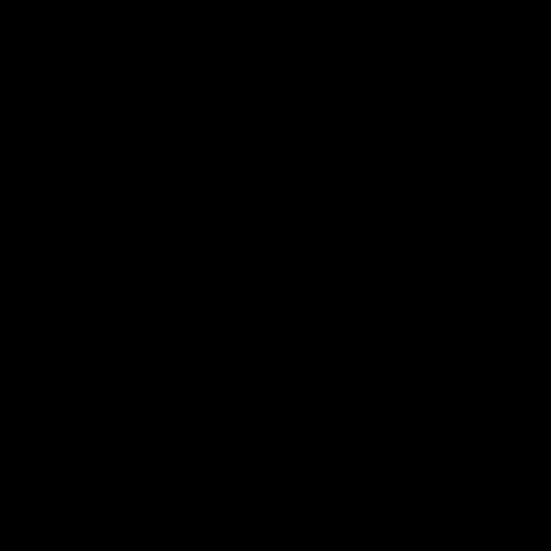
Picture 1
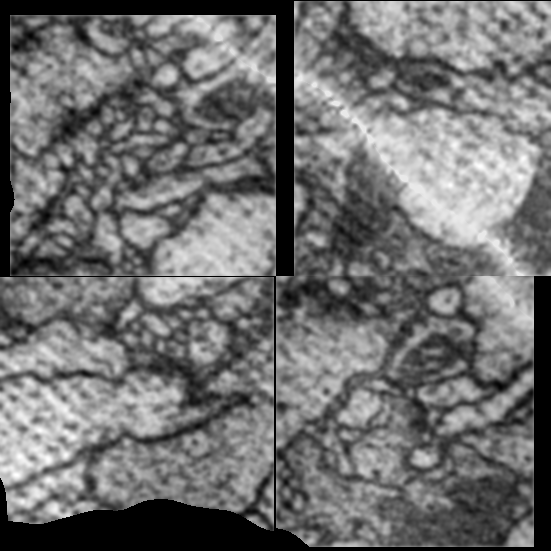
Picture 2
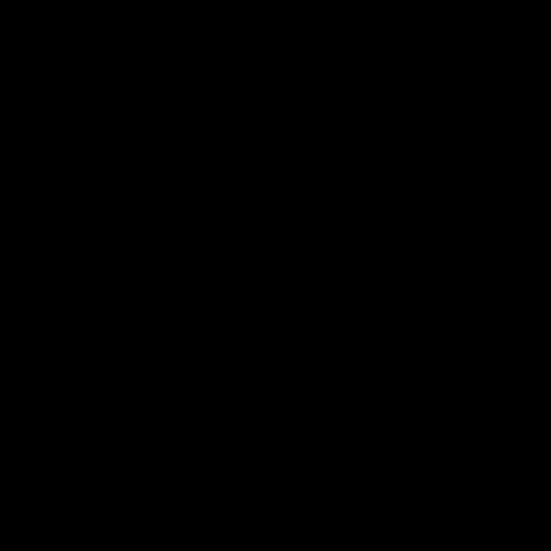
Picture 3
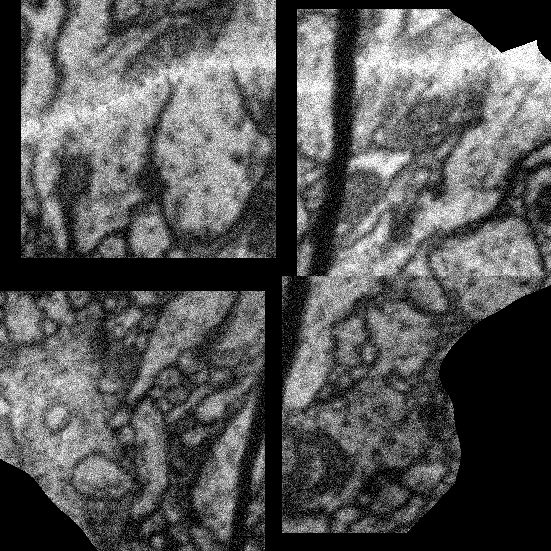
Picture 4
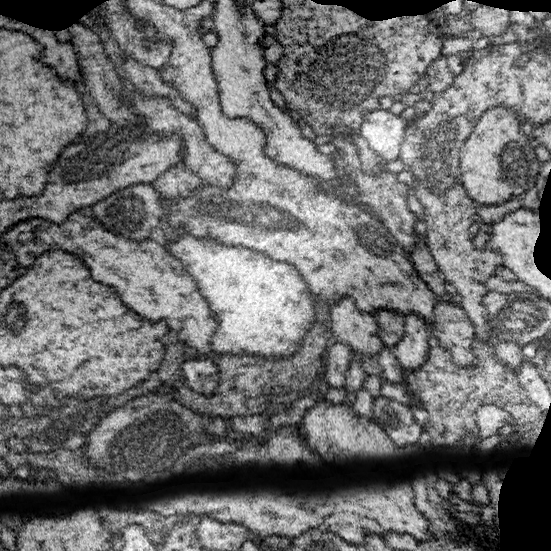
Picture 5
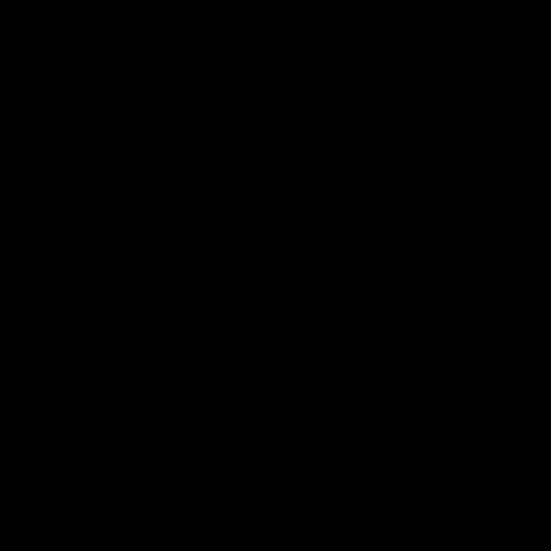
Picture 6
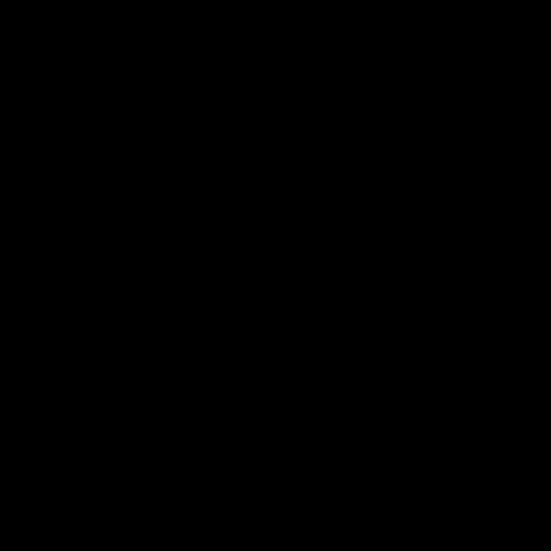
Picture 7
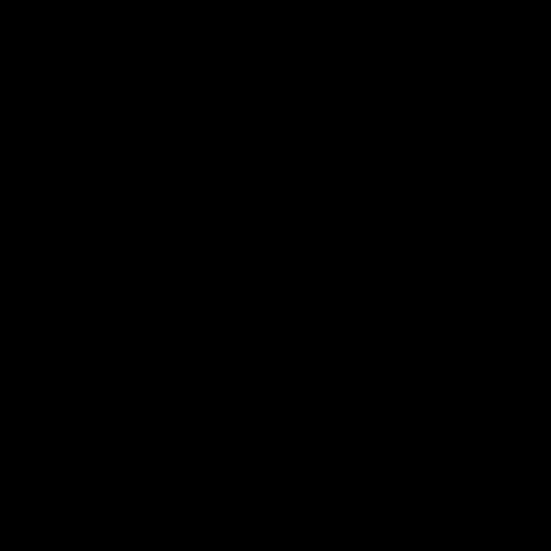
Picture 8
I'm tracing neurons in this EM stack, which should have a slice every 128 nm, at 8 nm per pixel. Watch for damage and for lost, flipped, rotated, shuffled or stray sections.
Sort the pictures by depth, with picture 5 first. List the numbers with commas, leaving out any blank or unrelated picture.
5, 4, 2

